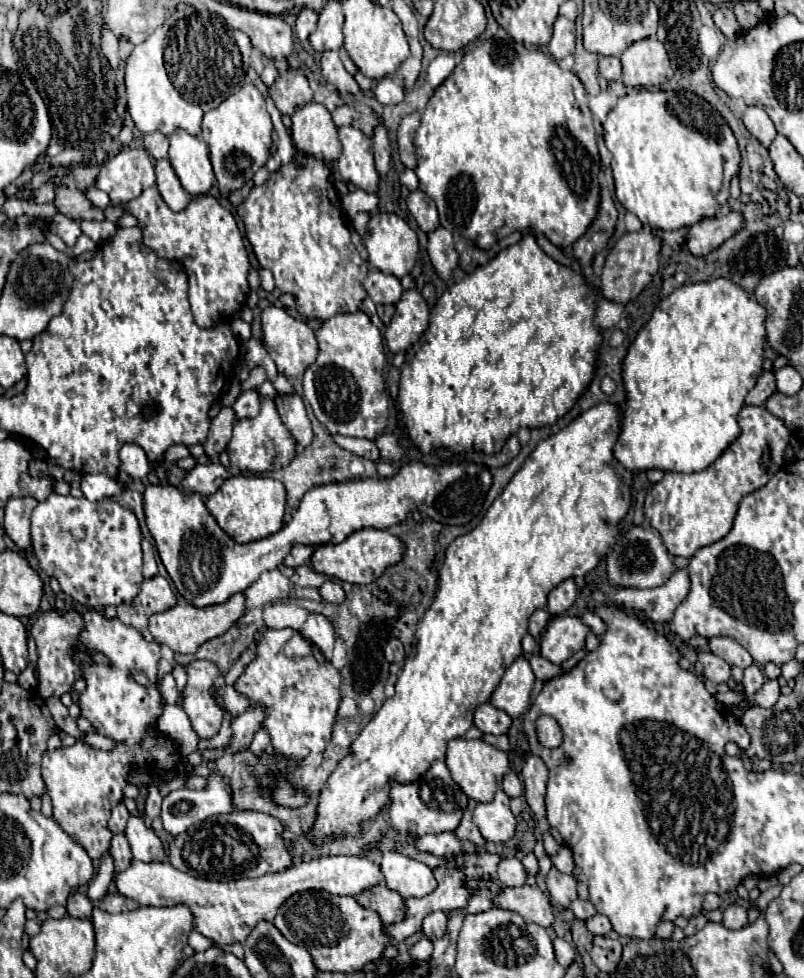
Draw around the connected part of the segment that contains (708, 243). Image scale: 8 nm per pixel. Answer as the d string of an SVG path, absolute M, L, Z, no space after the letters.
M730 211L724 217L700 219L688 231L688 251L694 257L706 257L714 249L718 249L726 239L730 239L736 231L740 231L742 225L744 219L736 211Z

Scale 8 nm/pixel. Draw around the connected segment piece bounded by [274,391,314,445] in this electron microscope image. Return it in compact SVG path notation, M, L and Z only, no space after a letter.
M296 391L290 393L290 395L276 393L274 403L276 403L276 409L278 409L284 425L294 435L296 443L300 443L300 445L312 443L312 437L314 437L312 435L312 425L310 425L310 419L306 415L306 407L304 407L302 397Z

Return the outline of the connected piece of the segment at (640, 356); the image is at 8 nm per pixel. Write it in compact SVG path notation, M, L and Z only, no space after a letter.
M710 279L688 283L658 303L652 319L638 331L624 359L622 377L626 385L626 407L614 457L630 471L662 469L692 473L706 469L738 435L738 413L744 397L762 375L764 351L768 347L764 307L756 303L738 283Z

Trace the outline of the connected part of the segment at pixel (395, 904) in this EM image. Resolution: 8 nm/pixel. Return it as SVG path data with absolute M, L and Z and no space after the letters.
M376 885L376 887L370 887L368 891L362 891L356 897L356 901L364 909L376 911L380 915L380 919L384 921L384 925L404 919L402 897L396 895L396 891L388 891L388 887L384 887L384 885Z

